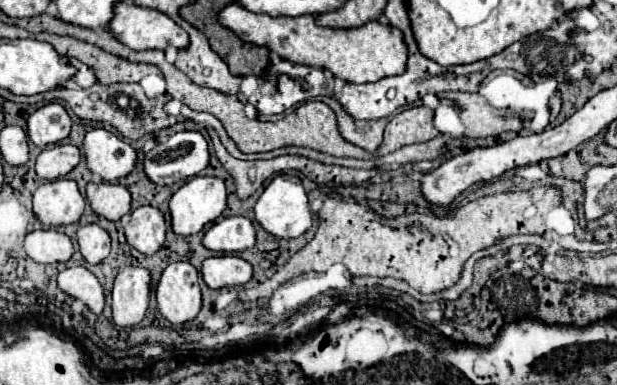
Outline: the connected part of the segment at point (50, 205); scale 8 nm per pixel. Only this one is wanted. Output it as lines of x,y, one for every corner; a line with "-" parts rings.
57,179
39,185
33,193
33,213
45,227
63,227
77,223
83,215
85,199
77,183
71,179

